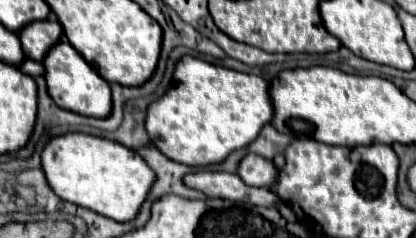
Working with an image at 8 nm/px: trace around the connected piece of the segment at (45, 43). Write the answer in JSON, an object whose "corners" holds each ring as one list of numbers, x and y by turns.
{"corners":[[55,18,33,22,31,26,25,26,19,34,21,46,27,58,43,62,47,52,61,40,63,28]]}

